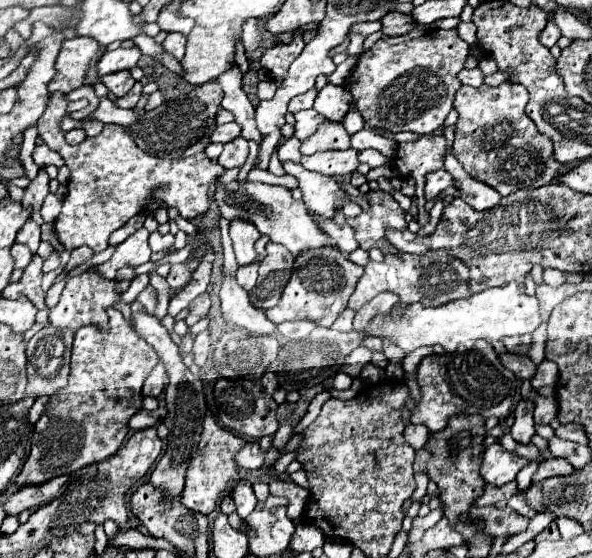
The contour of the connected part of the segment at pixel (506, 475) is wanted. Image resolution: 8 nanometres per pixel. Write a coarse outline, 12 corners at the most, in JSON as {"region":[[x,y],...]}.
{"region":[[499,442],[483,454],[481,476],[503,486],[527,464]]}

